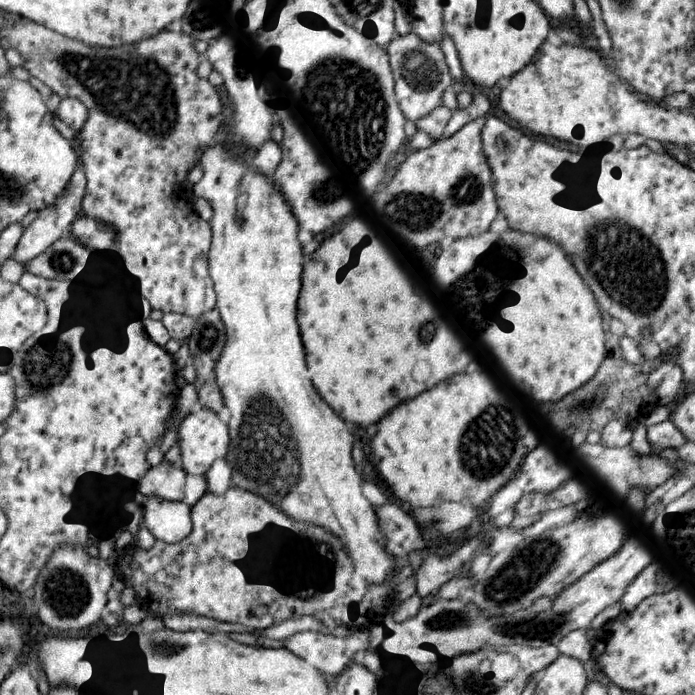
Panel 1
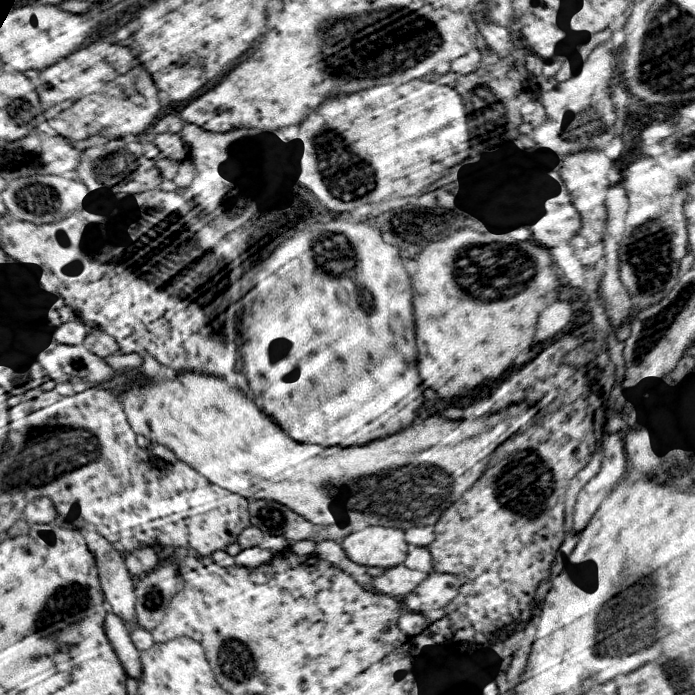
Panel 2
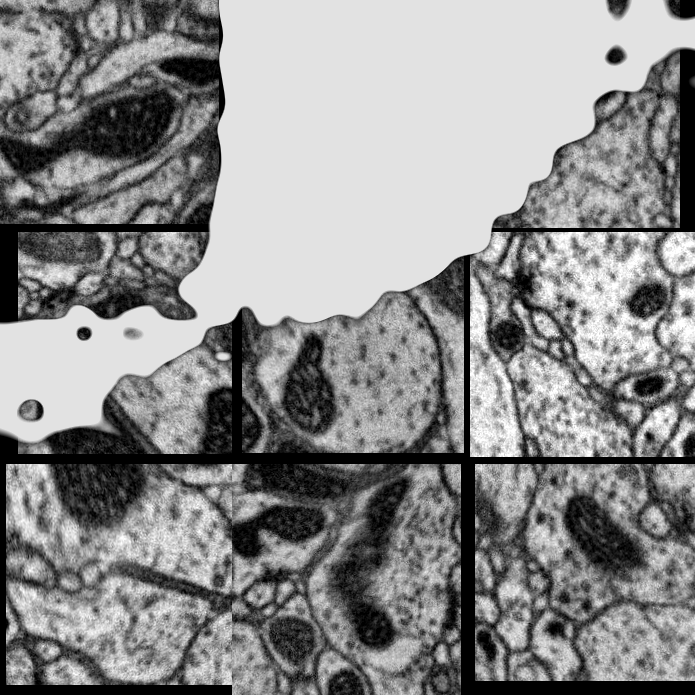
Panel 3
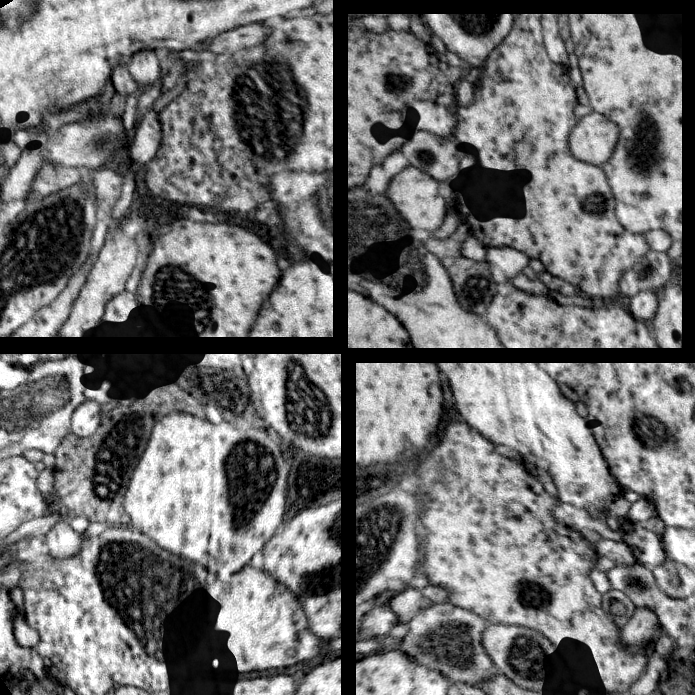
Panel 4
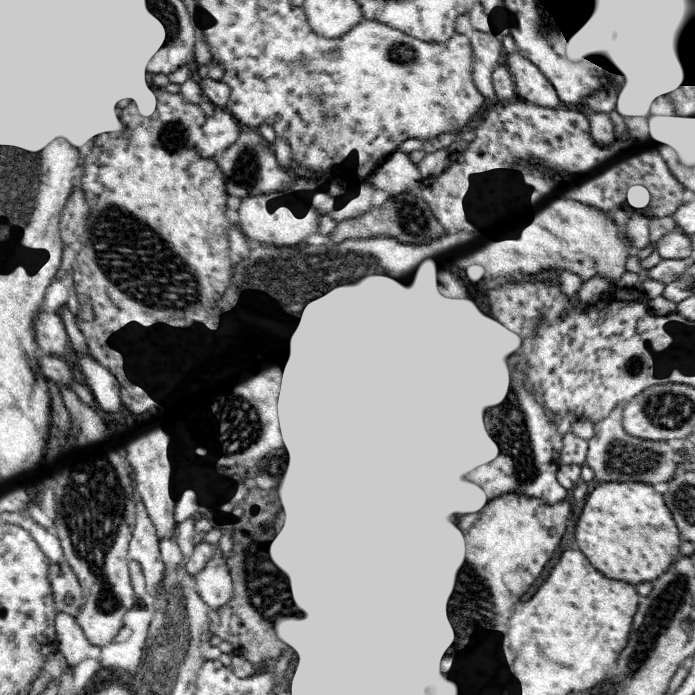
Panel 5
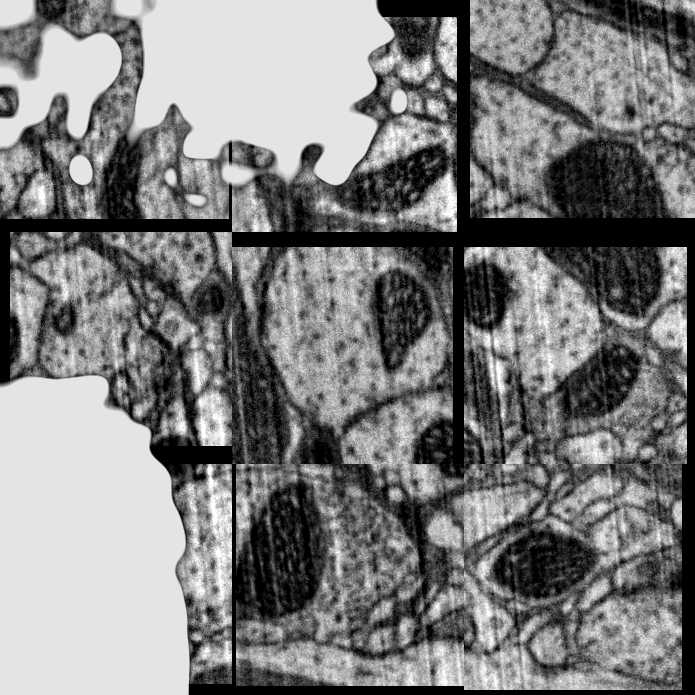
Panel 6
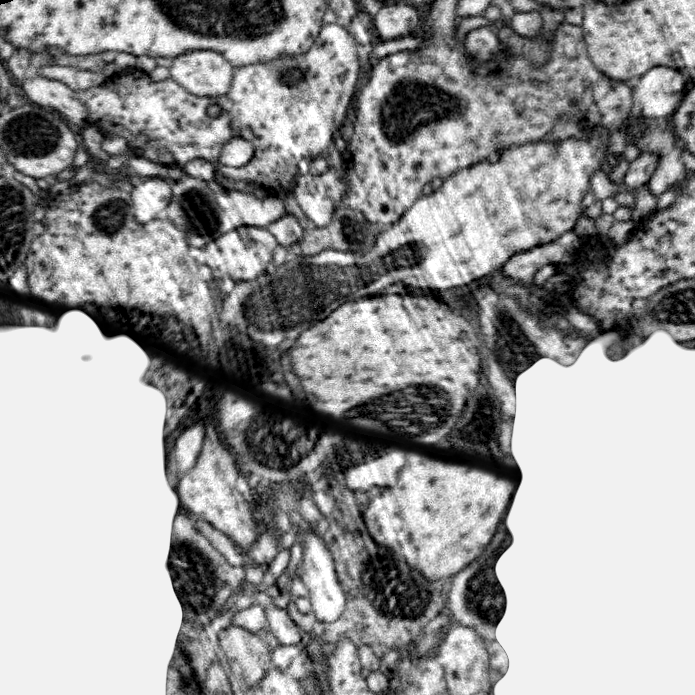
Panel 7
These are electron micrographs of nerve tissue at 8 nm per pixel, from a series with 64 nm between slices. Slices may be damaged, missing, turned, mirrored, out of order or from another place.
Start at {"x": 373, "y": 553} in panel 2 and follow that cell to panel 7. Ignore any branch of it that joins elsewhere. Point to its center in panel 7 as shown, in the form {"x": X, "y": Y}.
{"x": 244, "y": 254}

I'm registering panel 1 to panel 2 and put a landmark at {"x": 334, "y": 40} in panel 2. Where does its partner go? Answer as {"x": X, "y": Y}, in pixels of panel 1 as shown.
{"x": 606, "y": 216}

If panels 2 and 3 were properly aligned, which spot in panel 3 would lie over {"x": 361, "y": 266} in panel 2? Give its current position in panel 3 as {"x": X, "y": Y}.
{"x": 296, "y": 365}

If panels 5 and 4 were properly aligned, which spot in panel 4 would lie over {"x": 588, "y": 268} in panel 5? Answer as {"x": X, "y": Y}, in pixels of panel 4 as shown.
{"x": 568, "y": 499}

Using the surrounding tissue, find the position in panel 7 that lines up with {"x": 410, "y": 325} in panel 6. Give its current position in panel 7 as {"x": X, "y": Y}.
{"x": 394, "y": 423}

